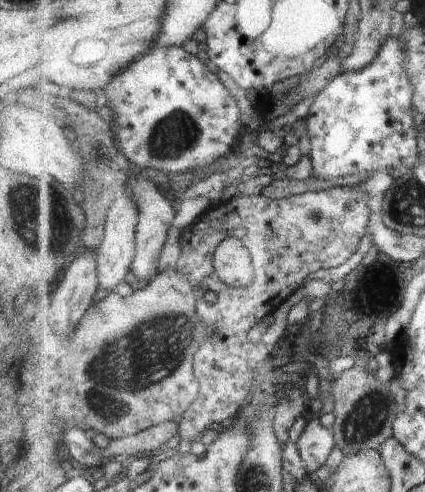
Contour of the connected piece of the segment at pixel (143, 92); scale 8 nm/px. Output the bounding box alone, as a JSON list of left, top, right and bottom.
[103,44,247,178]

